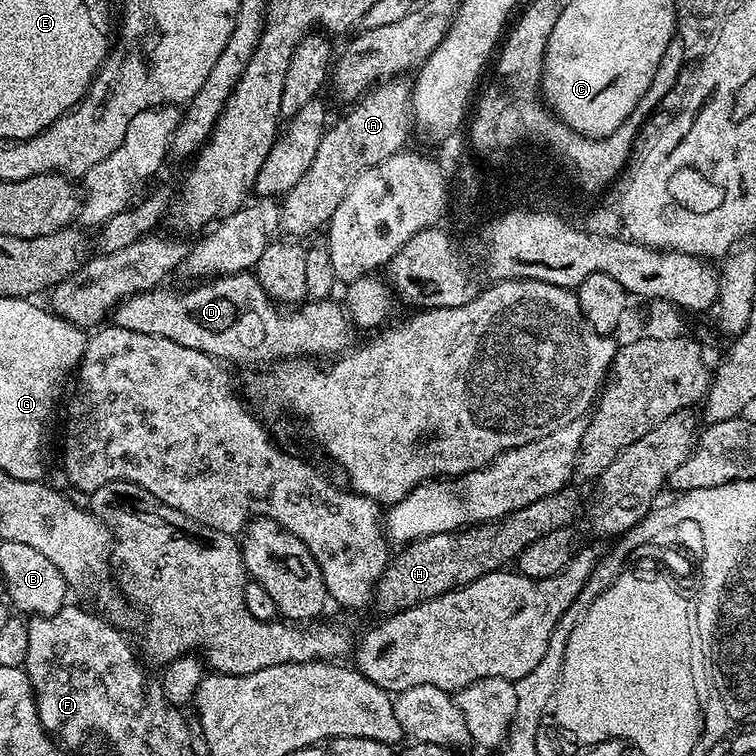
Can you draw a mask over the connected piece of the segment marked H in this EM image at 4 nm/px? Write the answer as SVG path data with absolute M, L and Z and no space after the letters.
M569 486L550 494L546 498L538 498L530 506L522 506L522 510L514 510L506 514L502 520L490 520L487 524L473 524L463 530L454 532L439 532L433 536L424 536L421 540L411 541L400 553L393 555L384 567L384 574L376 581L374 589L374 604L384 611L384 614L401 612L427 600L433 600L447 592L453 592L463 584L474 582L491 572L499 572L505 566L517 559L530 542L538 542L546 534L559 528L575 525L576 515L580 512L580 492L576 486Z

